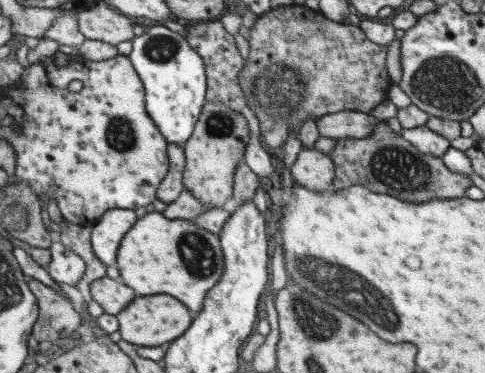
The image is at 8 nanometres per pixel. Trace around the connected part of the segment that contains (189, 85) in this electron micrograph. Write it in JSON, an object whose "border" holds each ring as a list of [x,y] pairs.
{"border":[[[153,25],[142,35],[134,35],[131,44],[131,51],[126,57],[143,83],[144,107],[148,117],[155,123],[159,134],[167,144],[183,145],[191,137],[194,124],[205,101],[206,74],[202,58],[187,44],[183,35],[172,32],[163,25]]]}

